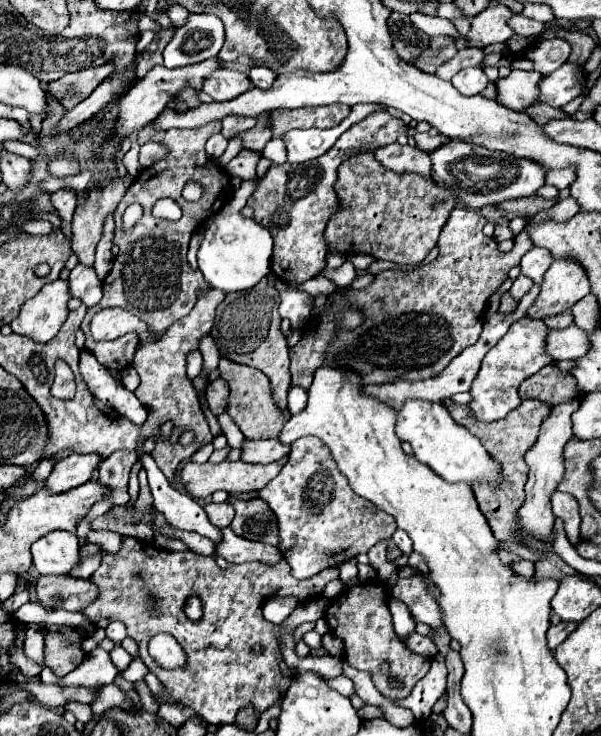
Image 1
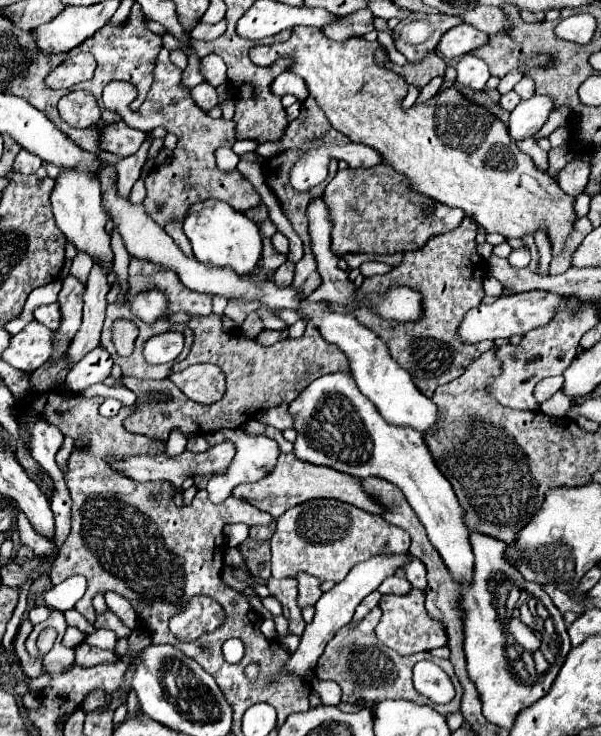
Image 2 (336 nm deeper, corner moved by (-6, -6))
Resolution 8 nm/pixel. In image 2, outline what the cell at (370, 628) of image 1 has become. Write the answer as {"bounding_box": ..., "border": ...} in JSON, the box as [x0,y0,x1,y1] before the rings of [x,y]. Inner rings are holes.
{"bounding_box":[315,607,463,715],"border":[[[375,607],[375,609],[371,609],[371,611],[363,617],[363,621],[361,621],[357,627],[351,627],[351,625],[341,627],[341,629],[335,633],[335,637],[327,643],[327,647],[325,647],[319,663],[317,663],[317,667],[315,667],[315,677],[317,677],[317,679],[331,679],[331,681],[335,681],[335,683],[341,687],[341,691],[343,691],[343,695],[341,695],[341,701],[343,701],[343,703],[353,703],[353,705],[355,705],[359,699],[363,699],[363,701],[367,701],[367,703],[369,703],[369,701],[379,703],[379,701],[383,701],[383,699],[411,699],[411,701],[415,701],[415,703],[419,703],[419,705],[431,705],[431,707],[435,707],[441,715],[459,711],[463,689],[457,677],[455,677],[455,671],[453,671],[451,661],[447,661],[447,659],[437,659],[437,657],[433,657],[431,653],[417,653],[417,655],[403,657],[403,655],[395,653],[393,649],[387,649],[387,647],[375,637],[375,625],[379,623],[379,619],[381,619],[381,609]],[[421,659],[427,659],[427,661],[437,663],[437,665],[451,677],[451,681],[457,690],[455,699],[453,699],[451,703],[437,707],[433,701],[429,701],[427,697],[423,697],[423,695],[419,695],[419,693],[415,691],[413,681],[411,681],[411,675],[413,675],[411,671],[413,671],[413,665],[415,665],[417,661],[421,661]]]}

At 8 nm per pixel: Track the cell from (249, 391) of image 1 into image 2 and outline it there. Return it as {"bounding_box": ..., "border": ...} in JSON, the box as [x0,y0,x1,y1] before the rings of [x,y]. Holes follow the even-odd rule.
{"bounding_box":[257,327,289,347],"border":[[[285,327],[285,329],[281,329],[281,331],[261,331],[259,335],[257,335],[257,341],[261,343],[261,345],[265,345],[265,347],[269,347],[269,345],[273,345],[273,343],[277,343],[279,339],[285,339],[289,335],[289,327]]]}

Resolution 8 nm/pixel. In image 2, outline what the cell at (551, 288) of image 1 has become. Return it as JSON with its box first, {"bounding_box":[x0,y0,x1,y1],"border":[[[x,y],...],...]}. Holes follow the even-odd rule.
{"bounding_box":[457,291,561,345],"border":[[[529,291],[529,293],[517,293],[517,295],[503,295],[495,303],[481,303],[475,309],[469,309],[457,329],[459,341],[467,345],[481,343],[485,339],[499,339],[499,337],[511,337],[511,335],[525,335],[531,329],[537,329],[541,325],[547,325],[551,317],[557,311],[557,305],[561,303],[559,295],[547,293],[547,291]]]}

